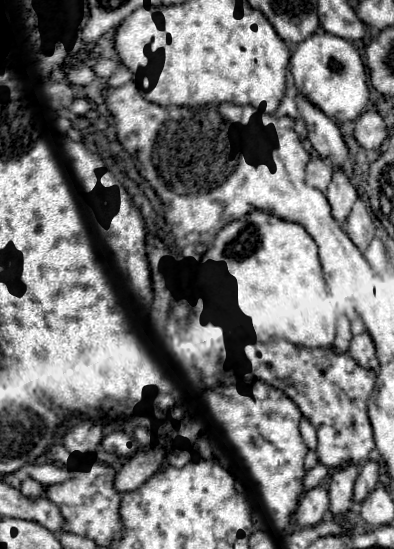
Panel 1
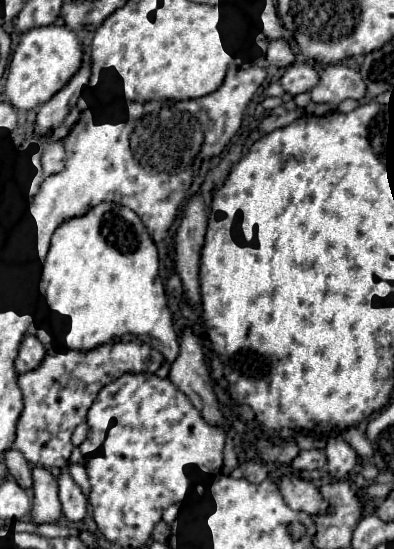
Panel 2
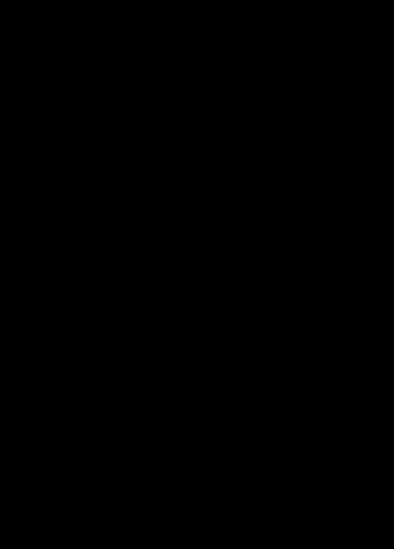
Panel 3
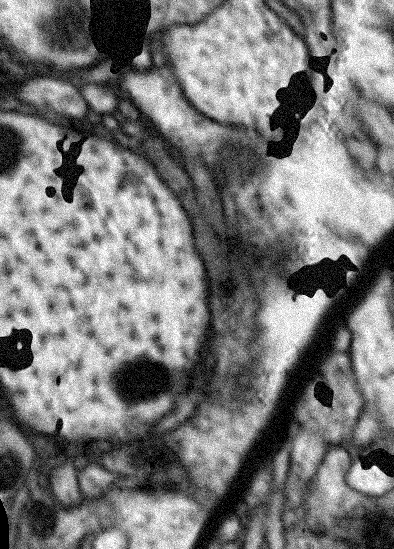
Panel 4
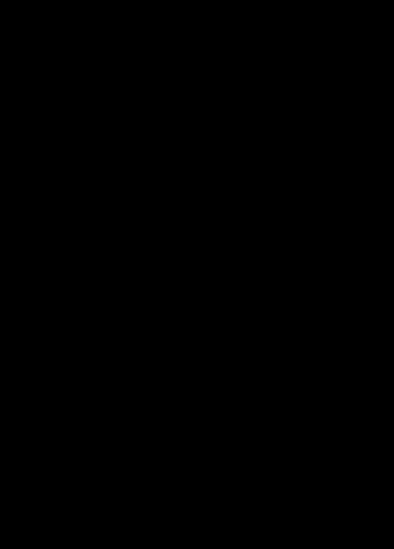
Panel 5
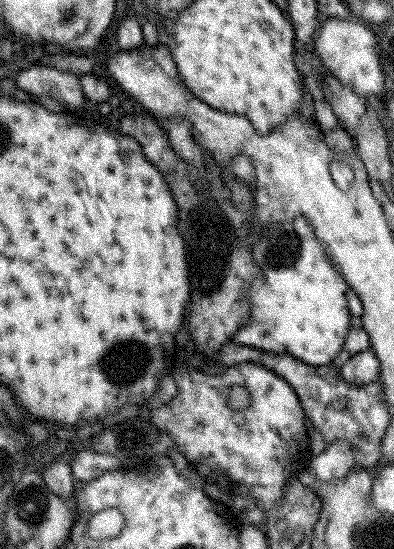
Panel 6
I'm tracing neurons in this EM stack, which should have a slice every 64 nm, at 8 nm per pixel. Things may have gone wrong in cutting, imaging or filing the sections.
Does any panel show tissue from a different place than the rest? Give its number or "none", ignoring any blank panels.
none

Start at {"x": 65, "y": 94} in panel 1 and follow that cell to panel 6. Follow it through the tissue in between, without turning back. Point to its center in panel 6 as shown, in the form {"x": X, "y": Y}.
{"x": 96, "y": 90}

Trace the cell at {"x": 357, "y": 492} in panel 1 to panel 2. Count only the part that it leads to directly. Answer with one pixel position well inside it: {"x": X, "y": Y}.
{"x": 18, "y": 469}

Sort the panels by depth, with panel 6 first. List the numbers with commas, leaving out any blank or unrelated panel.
6, 4, 2, 1

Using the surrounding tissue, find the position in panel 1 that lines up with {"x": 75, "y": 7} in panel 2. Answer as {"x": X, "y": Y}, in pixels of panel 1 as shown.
{"x": 301, "y": 14}

